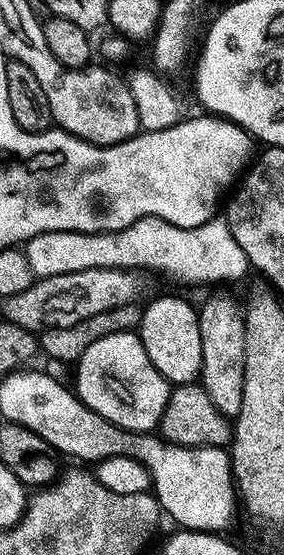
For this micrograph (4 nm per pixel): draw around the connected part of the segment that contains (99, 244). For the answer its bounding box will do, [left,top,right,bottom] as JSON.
[24,217,252,285]

